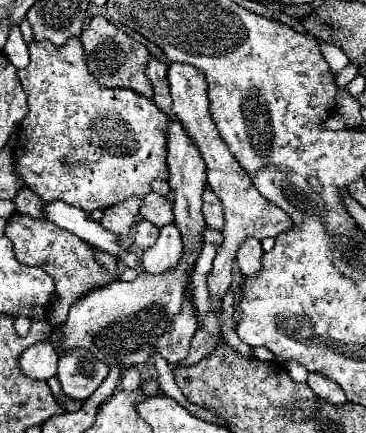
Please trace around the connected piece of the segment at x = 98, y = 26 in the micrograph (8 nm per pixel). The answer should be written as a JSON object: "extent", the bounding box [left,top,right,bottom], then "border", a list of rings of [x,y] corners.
{"extent":[80,16,152,98],"border":[[[94,16],[90,24],[80,34],[86,56],[88,56],[88,70],[90,74],[106,88],[130,88],[146,98],[152,98],[152,84],[146,78],[146,62],[150,58],[148,48],[128,36],[124,30],[108,22],[104,16]]]}

